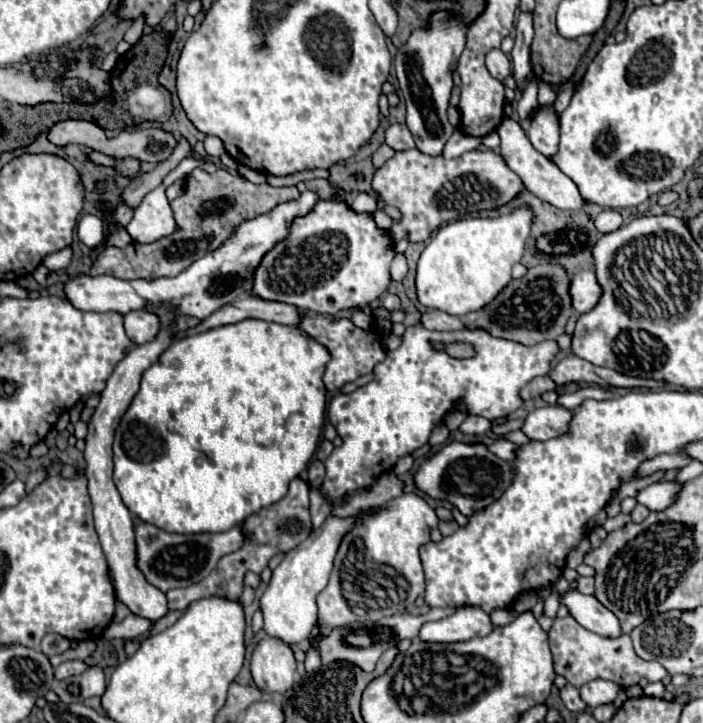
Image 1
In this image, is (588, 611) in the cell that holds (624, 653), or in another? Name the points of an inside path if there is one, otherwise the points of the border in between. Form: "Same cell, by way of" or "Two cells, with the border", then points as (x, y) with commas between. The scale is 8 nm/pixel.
Two cells, with the border (567, 613), (570, 613), (571, 617), (579, 625), (582, 625), (589, 631), (593, 631), (593, 633), (597, 633), (597, 635), (617, 638), (624, 634)

